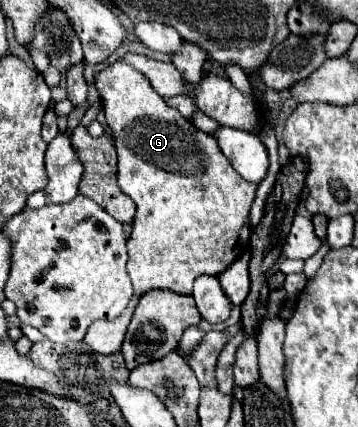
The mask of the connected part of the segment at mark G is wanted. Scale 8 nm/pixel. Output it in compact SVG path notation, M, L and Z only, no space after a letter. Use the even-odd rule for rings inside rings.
M115 62L107 70L99 72L95 76L95 86L103 96L103 110L119 154L119 188L137 206L133 232L127 240L127 272L133 282L133 298L127 310L121 312L115 320L97 320L91 324L83 340L95 352L111 354L121 348L133 310L145 292L153 288L171 288L177 294L193 294L193 282L197 276L219 276L249 248L249 208L255 198L257 184L243 180L231 168L227 156L219 152L217 140L211 134L197 130L187 118L179 114L179 110L167 106L163 98L151 88L147 78L127 62Z

